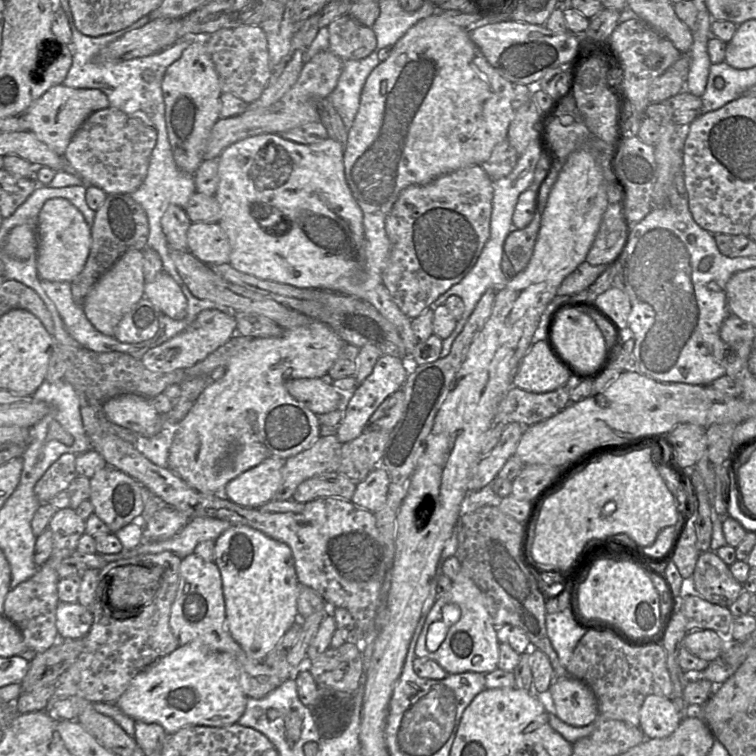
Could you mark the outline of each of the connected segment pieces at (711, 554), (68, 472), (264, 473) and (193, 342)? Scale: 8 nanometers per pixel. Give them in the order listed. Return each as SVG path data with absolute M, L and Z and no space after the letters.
M709 550L699 555L689 589L712 604L729 608L743 591L743 585L733 577L729 566L717 556L716 551Z
M75 454L61 455L35 484L34 493L41 504L48 503L57 493L67 490L78 476L75 461Z
M280 457L265 459L228 482L222 494L233 503L247 508L258 508L270 502L282 484L285 460Z
M203 310L183 331L161 345L148 350L141 361L152 372L168 373L188 368L203 360L236 333L236 320L232 313L219 310Z

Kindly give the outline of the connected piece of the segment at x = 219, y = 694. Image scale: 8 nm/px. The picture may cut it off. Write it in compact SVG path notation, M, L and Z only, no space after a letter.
M192 641L140 671L115 704L135 721L157 723L171 735L191 725L225 727L237 723L246 710L247 700L236 661L227 653L209 650L200 641Z

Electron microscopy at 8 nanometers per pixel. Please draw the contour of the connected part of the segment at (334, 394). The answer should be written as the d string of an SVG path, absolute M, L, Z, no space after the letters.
M321 378L291 379L286 389L297 401L303 403L316 415L323 415L341 408L343 395Z

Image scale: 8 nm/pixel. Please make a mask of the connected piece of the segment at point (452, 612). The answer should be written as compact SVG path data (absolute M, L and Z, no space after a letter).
M462 571L452 580L452 587L437 597L415 647L415 656L436 661L448 674L479 672L487 674L498 668L497 627L484 605L476 584Z

